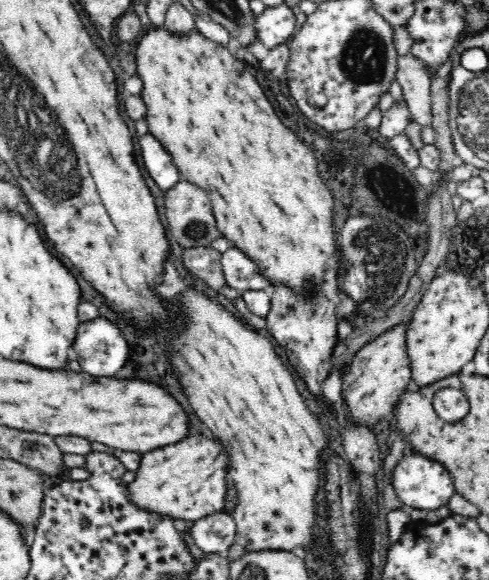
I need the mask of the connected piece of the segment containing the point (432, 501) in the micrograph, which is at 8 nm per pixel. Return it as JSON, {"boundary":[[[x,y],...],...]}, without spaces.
{"boundary":[[[410,446],[405,449],[403,457],[391,471],[391,485],[399,495],[399,500],[410,510],[435,510],[447,505],[449,497],[453,495],[453,479],[447,469],[439,465],[439,461],[431,461],[421,453],[411,451]]]}

